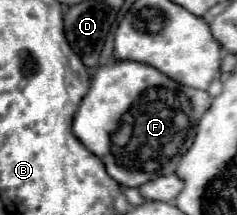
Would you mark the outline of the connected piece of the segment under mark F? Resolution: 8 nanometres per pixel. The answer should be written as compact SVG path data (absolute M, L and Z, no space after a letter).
M112 60L98 66L88 94L82 98L72 130L102 158L108 174L122 186L142 186L154 176L176 170L196 136L202 114L210 108L210 94L188 88L154 66L134 60Z

